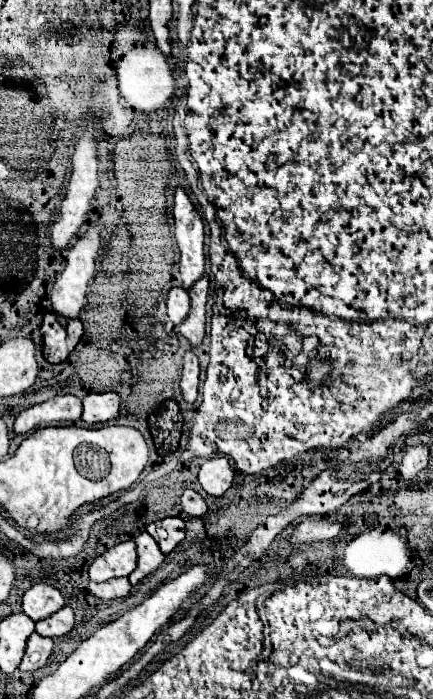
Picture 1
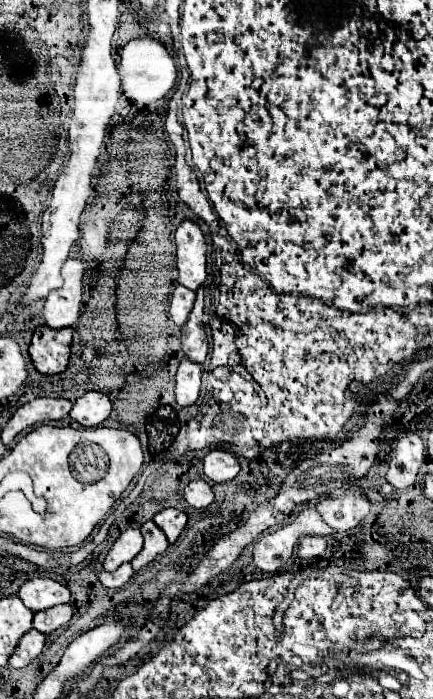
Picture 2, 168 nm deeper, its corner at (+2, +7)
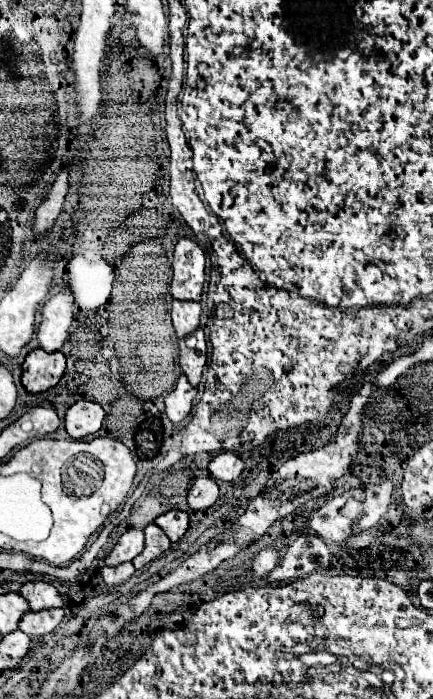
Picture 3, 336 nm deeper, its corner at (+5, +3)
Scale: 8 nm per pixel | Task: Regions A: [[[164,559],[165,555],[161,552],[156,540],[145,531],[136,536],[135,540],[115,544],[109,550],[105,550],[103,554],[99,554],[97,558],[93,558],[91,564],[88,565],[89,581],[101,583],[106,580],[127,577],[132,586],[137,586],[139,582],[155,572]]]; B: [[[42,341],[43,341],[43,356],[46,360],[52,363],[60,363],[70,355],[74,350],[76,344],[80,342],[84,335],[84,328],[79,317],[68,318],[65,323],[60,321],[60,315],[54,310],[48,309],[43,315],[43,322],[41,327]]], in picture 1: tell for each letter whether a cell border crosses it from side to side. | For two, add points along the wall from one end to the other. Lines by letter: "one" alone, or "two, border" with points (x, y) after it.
A: two, border (133, 540), (137, 555), (136, 564), (126, 576)
B: one

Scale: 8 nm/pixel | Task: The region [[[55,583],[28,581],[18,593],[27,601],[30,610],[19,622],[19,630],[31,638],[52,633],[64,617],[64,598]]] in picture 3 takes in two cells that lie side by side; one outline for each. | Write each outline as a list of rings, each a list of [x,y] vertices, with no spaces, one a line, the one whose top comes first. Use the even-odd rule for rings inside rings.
[[[28,581],[19,588],[18,593],[27,601],[30,611],[43,611],[51,608],[62,608],[64,598],[55,583]]]
[[[51,608],[43,611],[28,611],[19,622],[19,630],[31,638],[52,633],[61,624],[64,617],[63,608]]]

